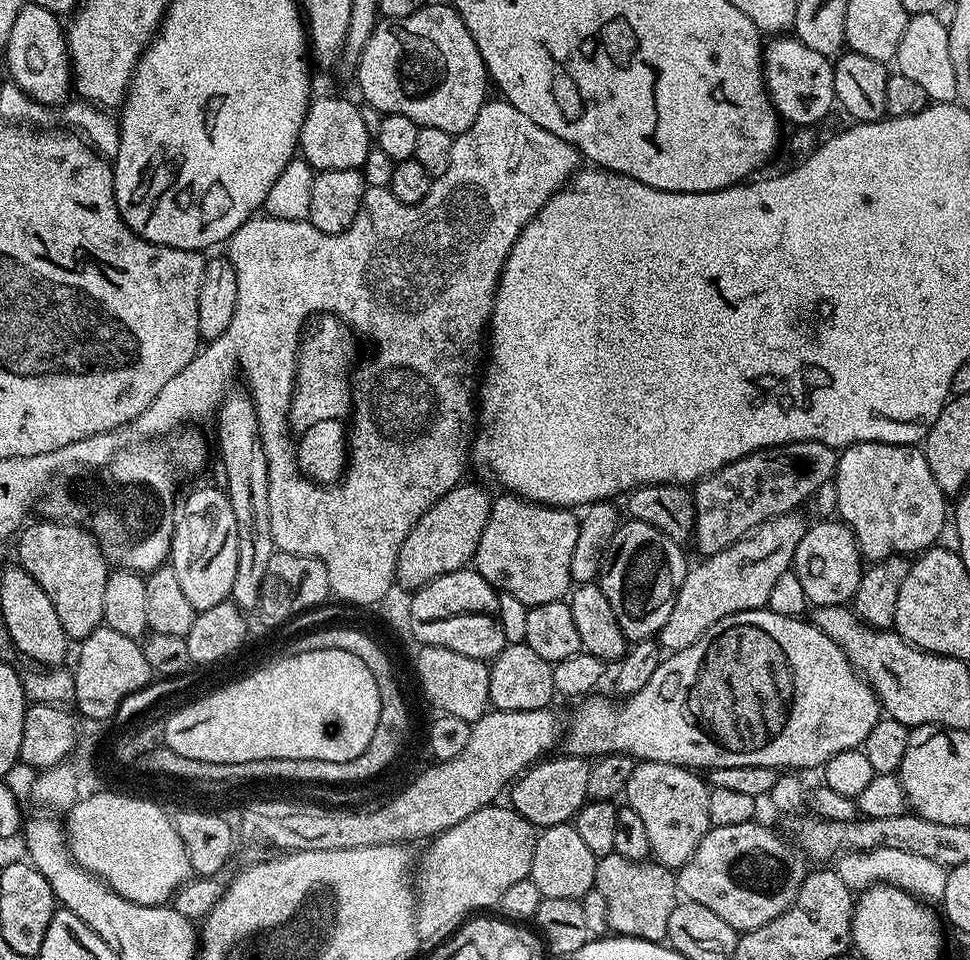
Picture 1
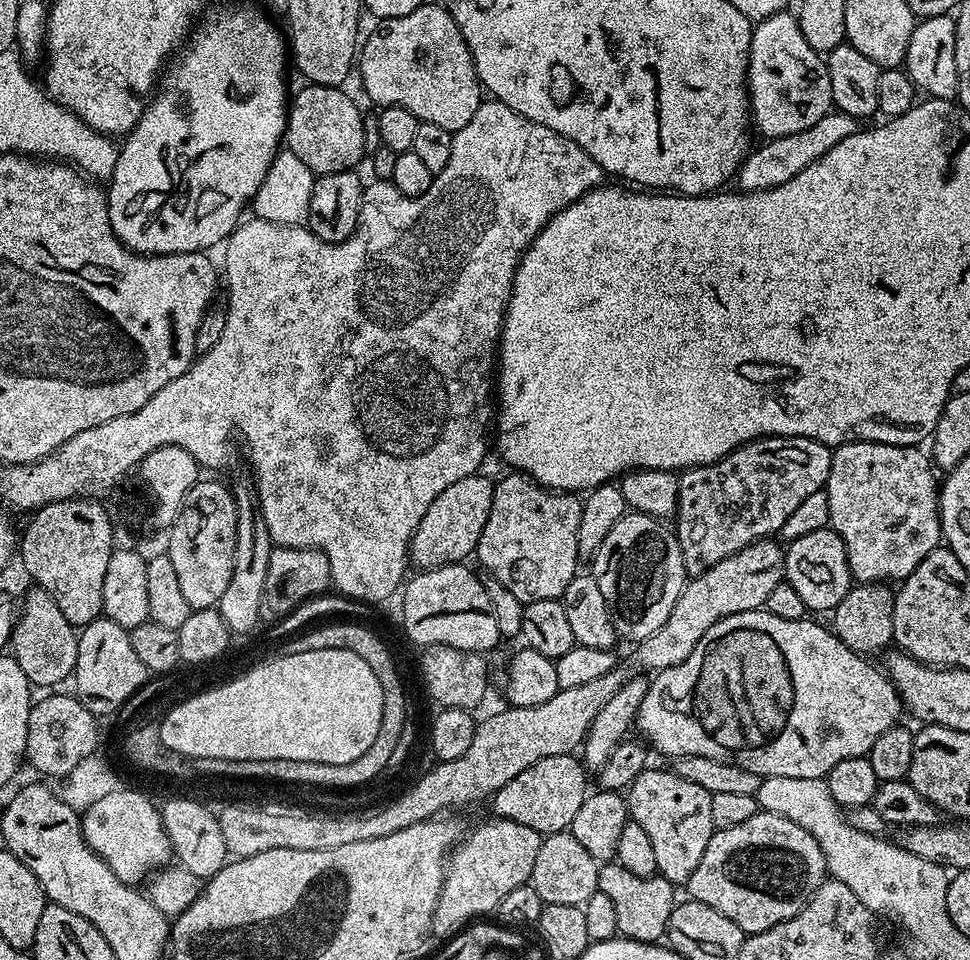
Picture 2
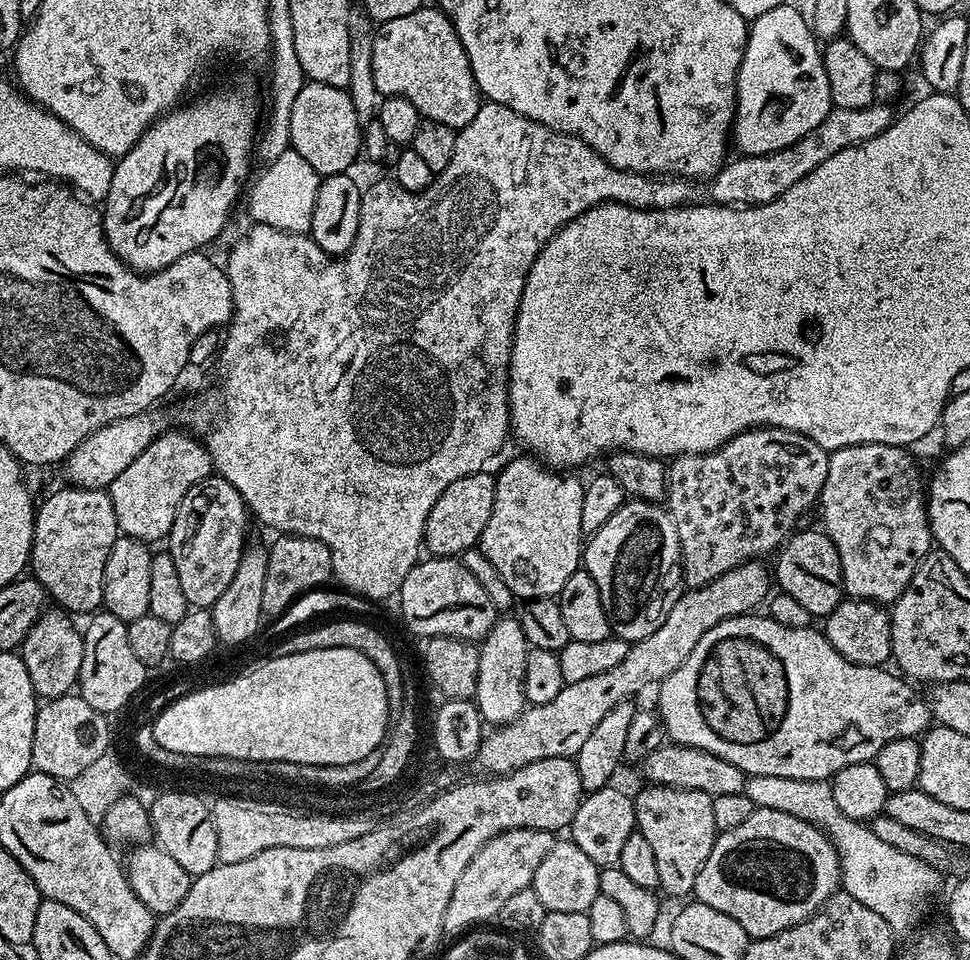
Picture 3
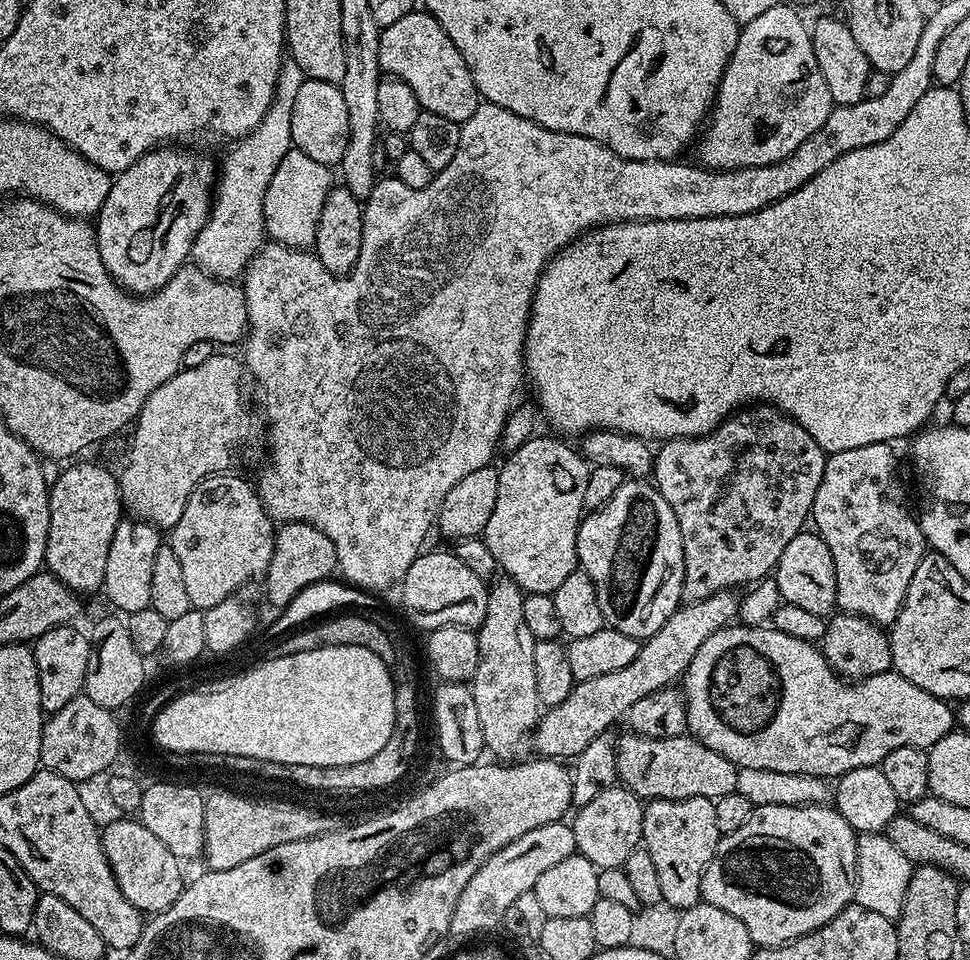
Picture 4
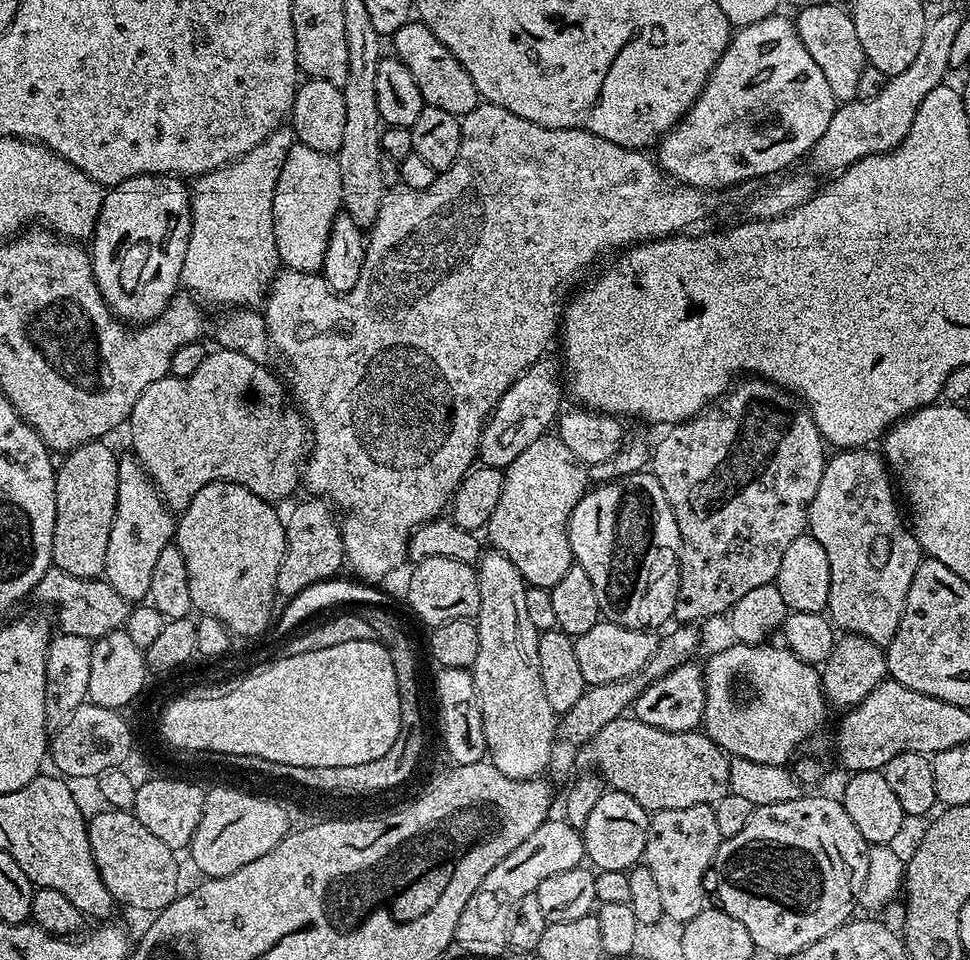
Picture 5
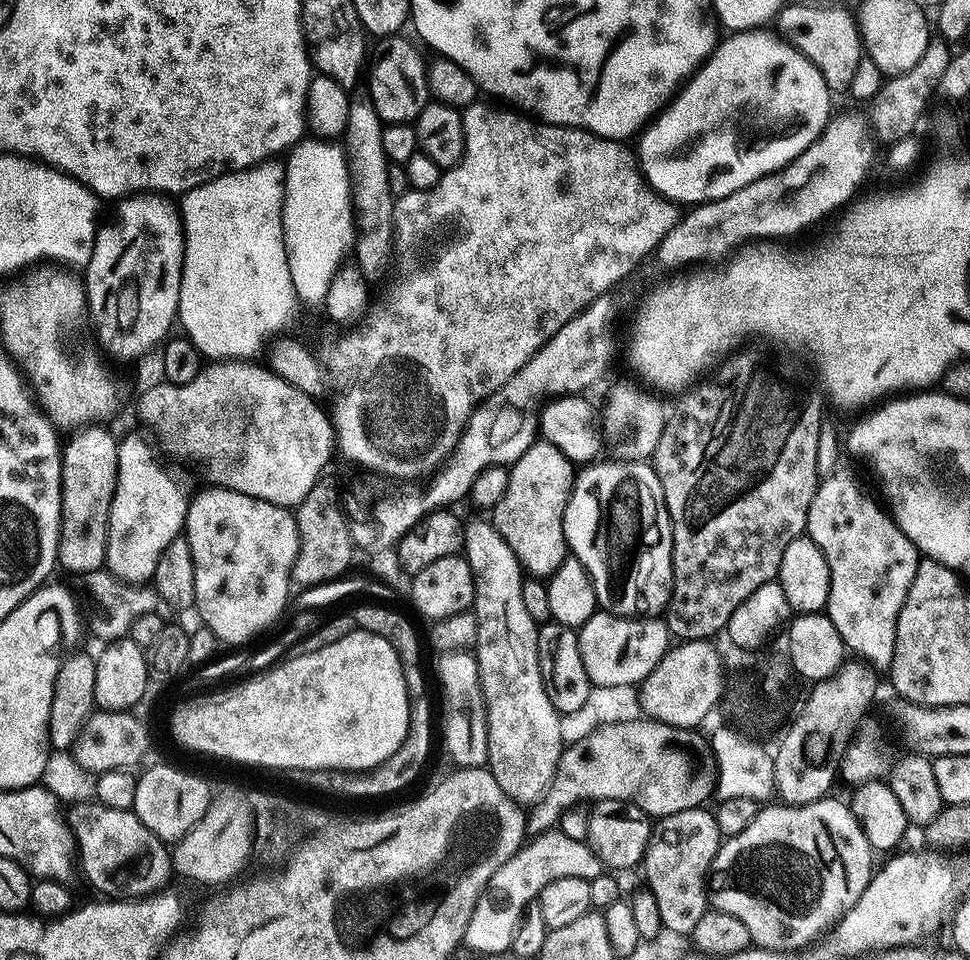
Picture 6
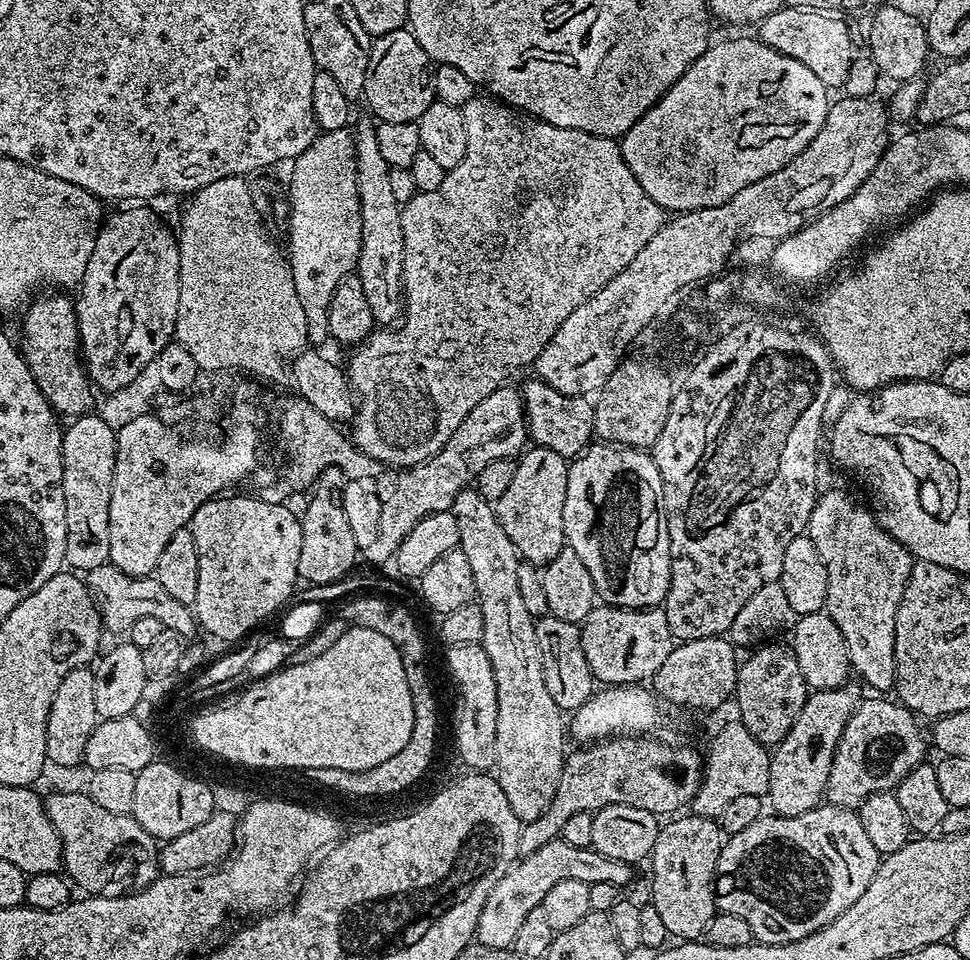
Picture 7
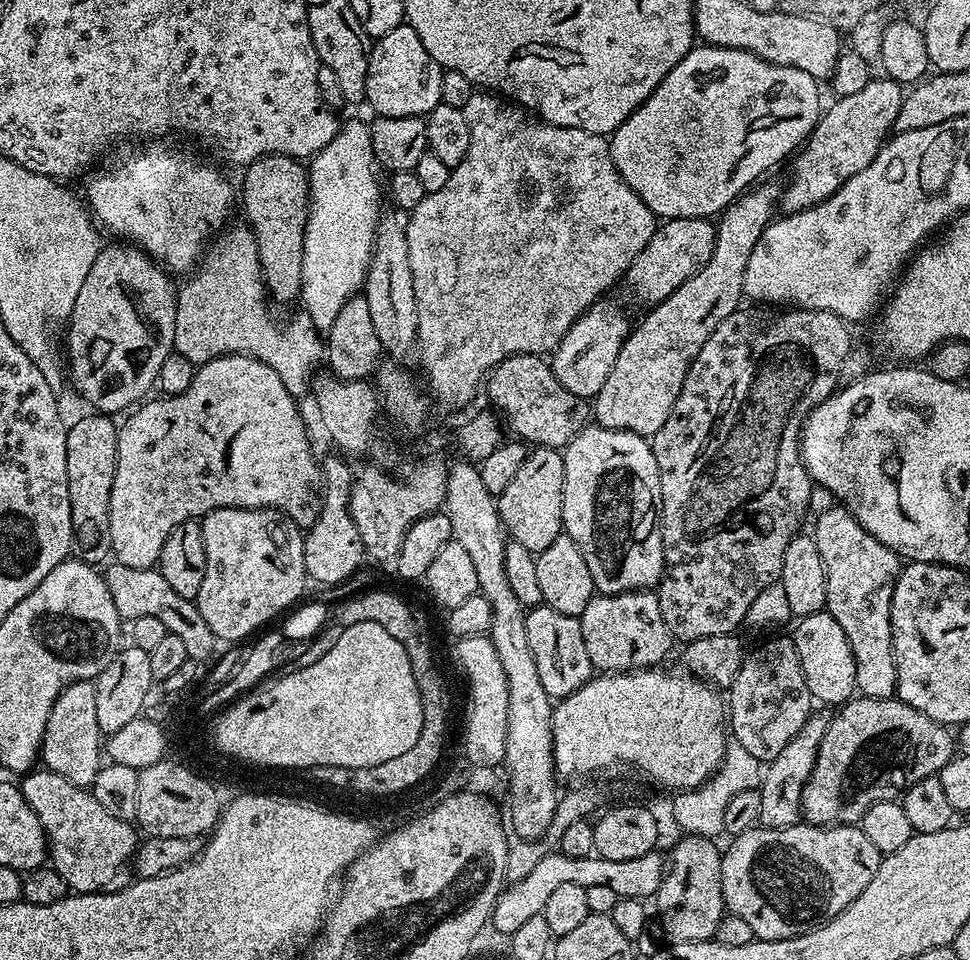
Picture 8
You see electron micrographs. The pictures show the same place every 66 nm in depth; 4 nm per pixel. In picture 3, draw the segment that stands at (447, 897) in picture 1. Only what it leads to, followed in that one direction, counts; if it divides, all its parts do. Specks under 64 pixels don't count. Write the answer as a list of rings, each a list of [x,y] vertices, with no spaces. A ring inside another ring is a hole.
[[[515,828],[499,832],[490,842],[474,854],[474,858],[462,870],[462,878],[458,878],[458,886],[454,886],[454,894],[450,894],[450,906],[446,906],[444,915],[444,932],[464,934],[475,929],[483,920],[495,921],[500,915],[503,904],[518,890],[531,888],[534,870],[550,854],[554,843],[553,833],[543,832],[537,828]]]

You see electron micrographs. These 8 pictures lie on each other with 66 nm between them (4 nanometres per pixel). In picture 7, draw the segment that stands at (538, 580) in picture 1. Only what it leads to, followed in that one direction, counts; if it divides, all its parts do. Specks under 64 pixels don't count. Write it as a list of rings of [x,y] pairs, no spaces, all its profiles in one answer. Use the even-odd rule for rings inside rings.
[[[529,447],[515,461],[514,478],[510,478],[506,494],[494,502],[496,521],[506,530],[506,538],[514,542],[516,555],[533,566],[546,566],[566,547],[562,510],[566,502],[568,465],[569,461],[554,450]]]

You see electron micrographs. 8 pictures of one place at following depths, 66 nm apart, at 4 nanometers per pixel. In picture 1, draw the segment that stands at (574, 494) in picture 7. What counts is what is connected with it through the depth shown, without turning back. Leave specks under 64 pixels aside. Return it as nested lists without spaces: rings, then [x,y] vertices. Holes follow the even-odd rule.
[[[629,519],[616,529],[610,546],[604,551],[598,583],[629,641],[655,637],[666,626],[670,610],[674,610],[674,598],[690,567],[680,548],[683,547],[662,534],[662,530],[641,520]]]

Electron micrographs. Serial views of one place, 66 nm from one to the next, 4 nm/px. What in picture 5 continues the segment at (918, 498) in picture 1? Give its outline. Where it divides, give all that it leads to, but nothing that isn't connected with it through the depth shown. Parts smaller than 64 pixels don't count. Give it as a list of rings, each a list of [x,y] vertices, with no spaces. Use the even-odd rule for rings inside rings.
[[[861,446],[859,448],[840,450],[832,454],[836,456],[829,455],[827,457],[824,473],[822,474],[822,482],[818,482],[818,494],[814,494],[814,502],[810,502],[807,531],[816,539],[818,546],[822,546],[822,550],[826,550],[826,558],[830,561],[830,594],[828,595],[826,612],[833,625],[837,629],[844,628],[840,630],[843,630],[845,633],[853,632],[886,648],[889,642],[893,640],[894,634],[900,625],[902,610],[906,606],[906,594],[910,590],[910,582],[914,582],[914,570],[918,570],[920,565],[922,549],[915,538],[913,529],[911,527],[904,528],[904,520],[900,517],[899,510],[896,509],[896,496],[892,493],[894,480],[890,475],[890,469],[883,455],[879,451],[871,452],[872,450],[871,447]]]

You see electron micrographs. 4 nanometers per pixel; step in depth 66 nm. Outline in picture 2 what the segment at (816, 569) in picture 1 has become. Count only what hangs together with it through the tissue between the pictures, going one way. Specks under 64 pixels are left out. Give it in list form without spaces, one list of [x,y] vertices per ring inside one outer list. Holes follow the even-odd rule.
[[[831,526],[823,527],[816,528],[813,532],[804,532],[792,545],[787,545],[784,553],[784,578],[802,597],[809,613],[828,614],[835,610],[842,598],[846,598],[846,594],[854,586],[854,581],[842,538]]]

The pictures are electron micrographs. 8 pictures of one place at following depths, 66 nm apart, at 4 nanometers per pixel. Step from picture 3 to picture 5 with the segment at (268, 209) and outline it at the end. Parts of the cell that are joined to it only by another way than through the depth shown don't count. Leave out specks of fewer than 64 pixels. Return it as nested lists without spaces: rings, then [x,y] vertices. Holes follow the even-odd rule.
[[[293,143],[282,174],[278,174],[278,186],[274,186],[276,255],[285,269],[315,273],[323,269],[332,223],[342,212],[341,198],[342,178],[335,155]]]

